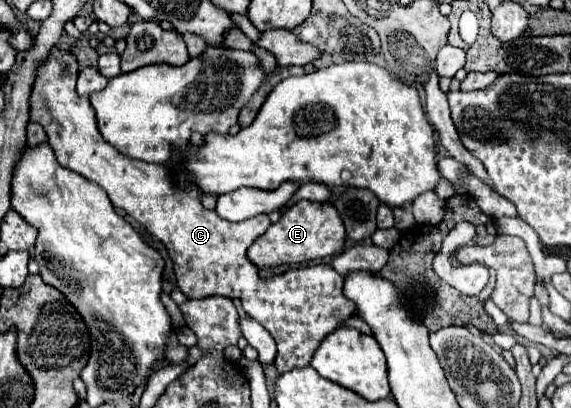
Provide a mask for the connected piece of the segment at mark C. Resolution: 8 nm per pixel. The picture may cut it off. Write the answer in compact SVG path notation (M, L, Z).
M54 46L44 64L38 66L32 84L30 122L46 130L48 144L58 162L100 184L116 208L126 210L166 246L174 262L178 288L190 300L206 296L240 298L246 314L264 326L276 340L278 356L274 366L280 374L298 366L308 366L324 336L354 314L354 302L342 294L344 276L330 264L316 264L292 268L280 276L262 280L256 274L256 266L248 260L246 250L268 230L268 216L262 214L240 222L222 220L214 210L206 210L200 204L198 188L178 188L164 164L146 164L118 154L118 150L98 134L94 108L88 98L78 96L76 78L76 56Z

